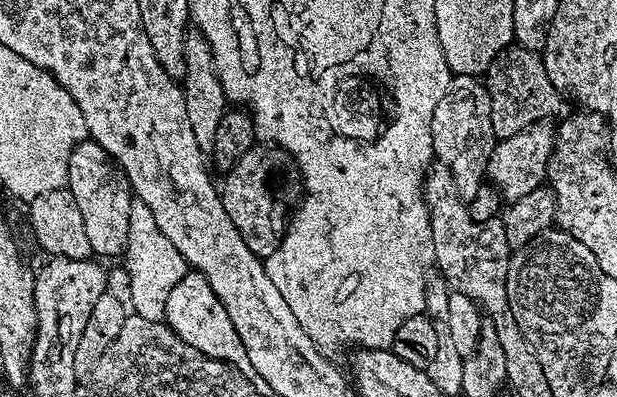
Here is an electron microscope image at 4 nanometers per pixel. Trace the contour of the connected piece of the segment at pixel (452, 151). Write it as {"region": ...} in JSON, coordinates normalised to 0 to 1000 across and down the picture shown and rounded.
{"region":[[[742,186],[736,194],[724,242],[712,252],[710,267],[705,270],[705,292],[699,292],[699,353],[707,406],[716,408],[731,433],[737,453],[737,484],[744,484],[747,506],[759,514],[770,494],[770,484],[776,484],[776,474],[788,466],[796,383],[802,365],[796,322],[796,242],[784,204],[759,186]]]}

